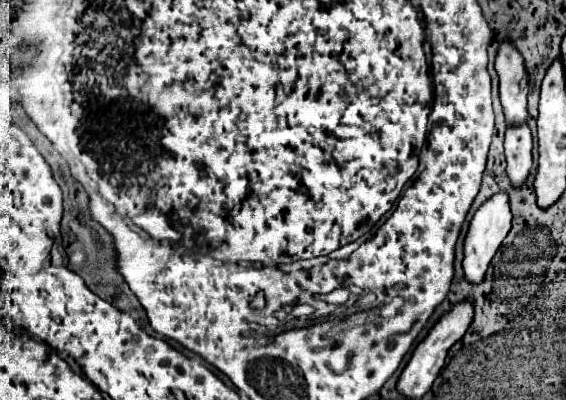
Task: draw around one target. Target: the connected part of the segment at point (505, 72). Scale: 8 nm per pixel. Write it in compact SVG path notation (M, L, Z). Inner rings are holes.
M511 39L499 45L495 57L495 71L499 75L499 93L505 111L507 125L523 123L527 119L527 83L529 75L523 65L523 57Z

